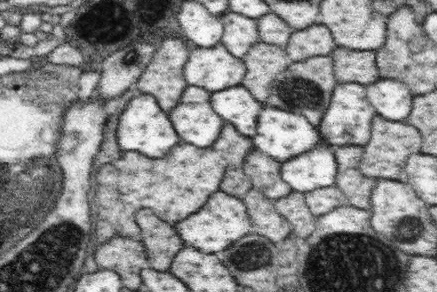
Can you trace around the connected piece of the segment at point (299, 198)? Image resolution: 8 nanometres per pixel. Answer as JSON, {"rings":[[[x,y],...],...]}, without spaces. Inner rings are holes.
{"rings":[[[291,191],[283,198],[272,201],[275,212],[278,212],[292,224],[292,232],[299,239],[311,236],[316,227],[316,217],[307,206],[303,192]]]}

